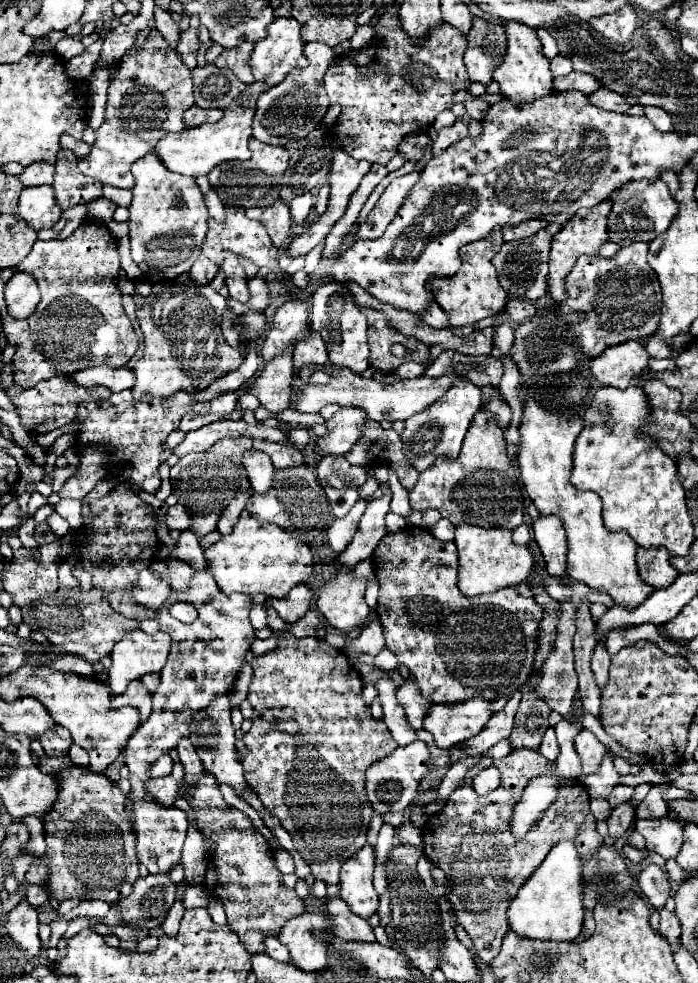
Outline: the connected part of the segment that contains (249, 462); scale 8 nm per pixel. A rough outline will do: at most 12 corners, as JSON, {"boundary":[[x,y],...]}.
{"boundary":[[265,452],[243,456],[251,488],[271,490],[275,466]]}

